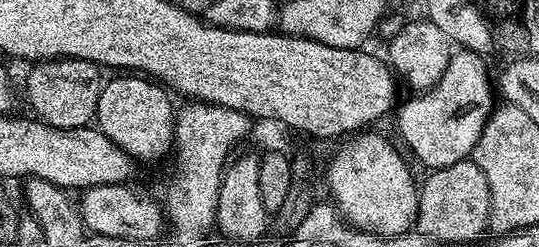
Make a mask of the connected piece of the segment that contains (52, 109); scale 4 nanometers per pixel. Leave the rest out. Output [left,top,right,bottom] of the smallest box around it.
[24,60,102,128]

